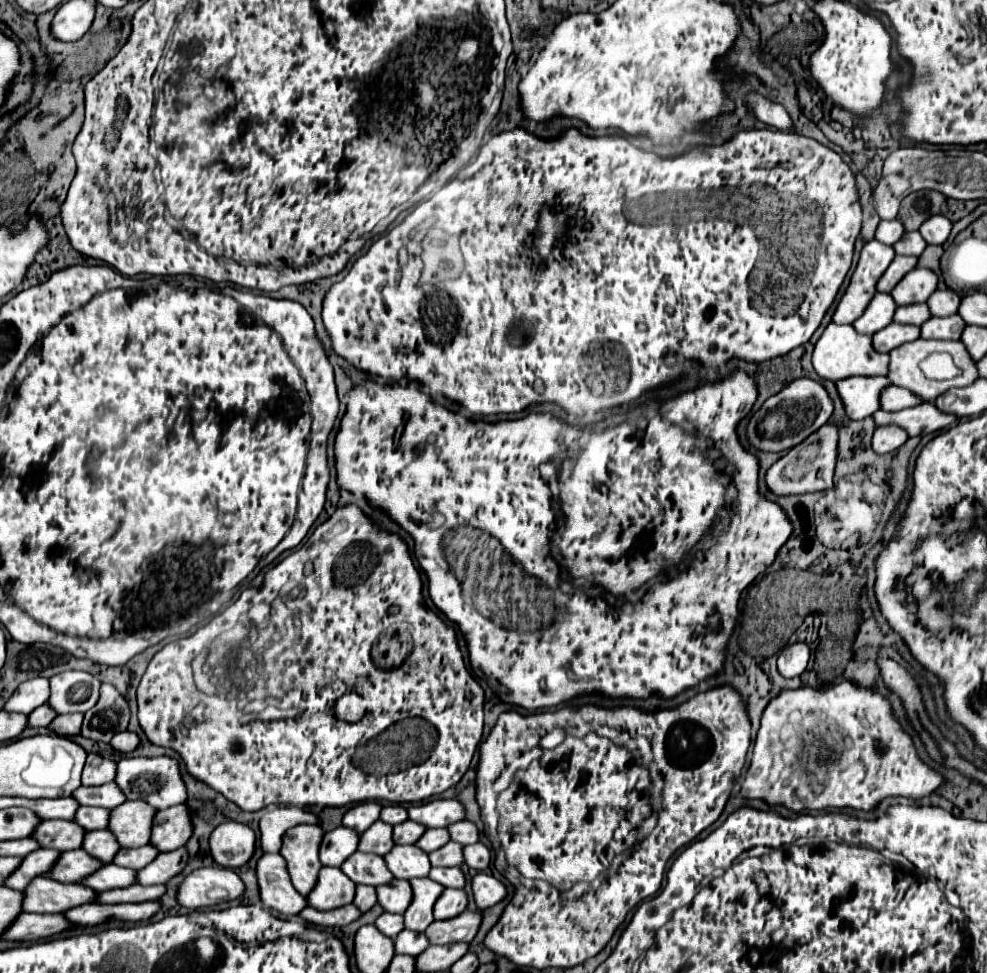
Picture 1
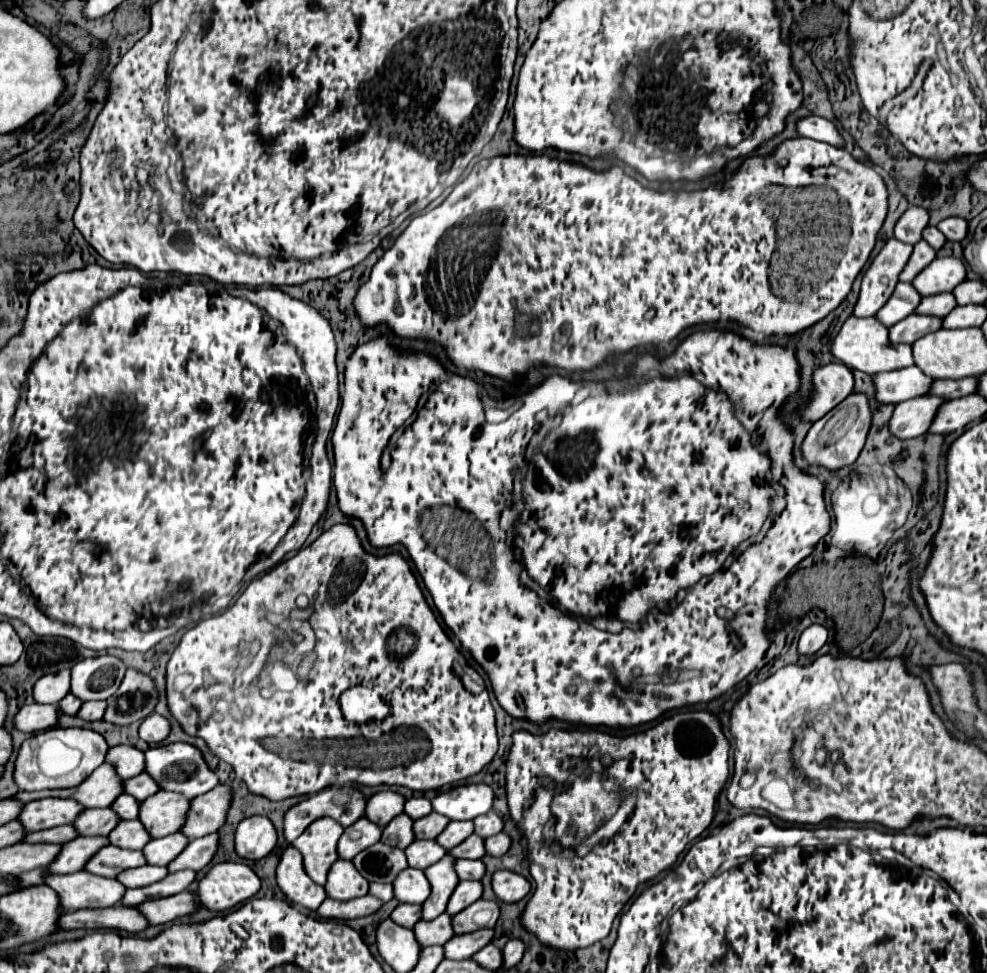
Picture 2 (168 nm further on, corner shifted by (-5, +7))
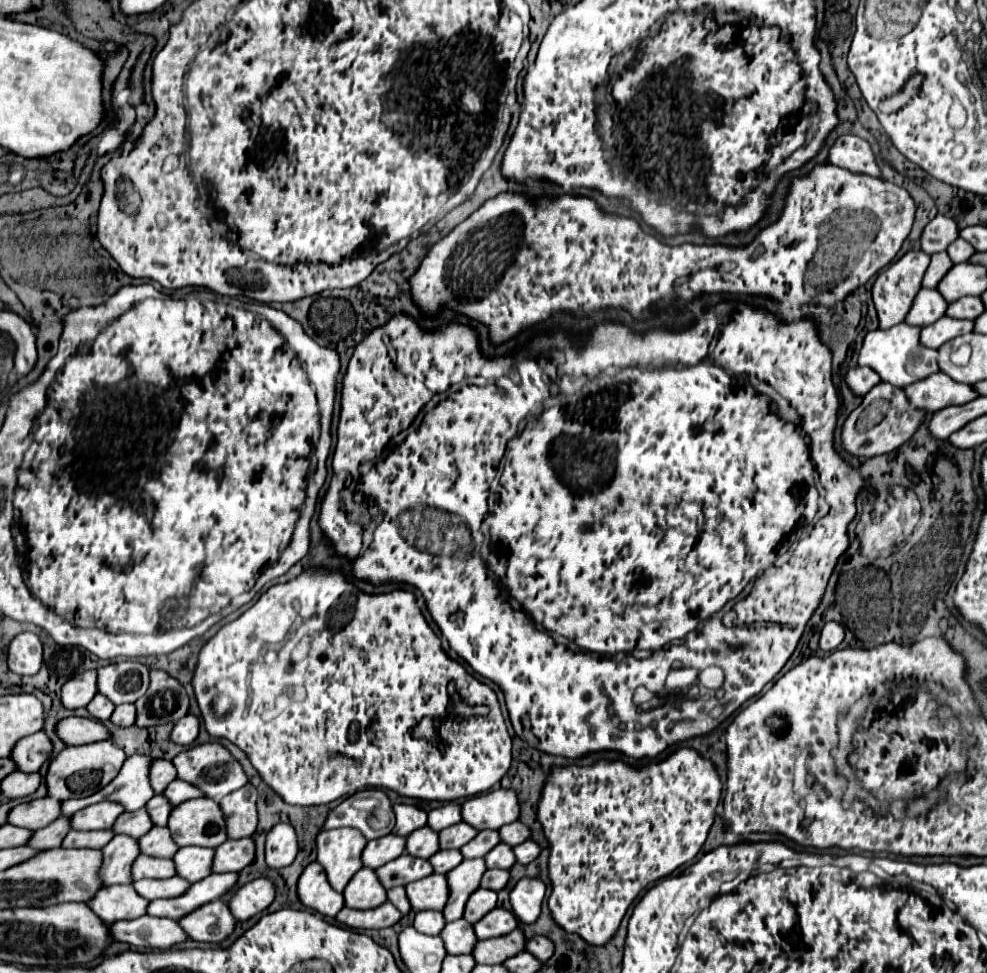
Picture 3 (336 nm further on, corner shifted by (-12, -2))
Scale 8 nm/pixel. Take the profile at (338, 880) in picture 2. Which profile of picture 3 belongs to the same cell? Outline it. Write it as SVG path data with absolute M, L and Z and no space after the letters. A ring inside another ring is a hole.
M362 867L344 889L344 901L350 909L374 909L386 901L386 891L372 869Z

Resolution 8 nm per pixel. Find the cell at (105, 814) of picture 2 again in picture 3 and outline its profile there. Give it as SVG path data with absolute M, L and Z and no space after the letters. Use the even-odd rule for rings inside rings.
M138 809L138 811L134 811L134 813L122 813L116 821L114 821L114 825L112 825L112 831L114 831L114 835L132 835L132 837L140 837L140 835L144 835L146 831L150 831L152 829L152 821L148 819L148 815L146 815L146 811L144 809Z

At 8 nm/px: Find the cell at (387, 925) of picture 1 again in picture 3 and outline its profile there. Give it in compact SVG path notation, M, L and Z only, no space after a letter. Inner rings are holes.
M420 911L420 913L416 913L412 925L418 933L438 935L446 923L442 917L442 911Z

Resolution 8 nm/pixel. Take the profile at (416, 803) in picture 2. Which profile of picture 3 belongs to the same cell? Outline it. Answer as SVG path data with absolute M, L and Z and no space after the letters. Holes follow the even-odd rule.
M446 803L442 807L436 807L428 813L428 827L432 831L442 831L444 827L450 827L454 823L460 823L460 805Z

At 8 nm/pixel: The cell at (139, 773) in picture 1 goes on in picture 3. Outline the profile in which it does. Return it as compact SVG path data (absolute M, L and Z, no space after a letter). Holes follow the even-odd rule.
M220 743L194 745L188 751L178 753L172 759L172 763L176 767L178 779L198 787L204 793L204 797L208 797L208 799L220 799L220 797L224 797L224 795L228 795L228 793L232 793L248 783L248 777L244 775L240 763Z

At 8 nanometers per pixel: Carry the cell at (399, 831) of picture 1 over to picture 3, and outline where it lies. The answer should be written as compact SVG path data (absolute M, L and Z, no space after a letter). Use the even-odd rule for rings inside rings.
M456 823L452 827L446 827L438 835L440 835L440 849L460 849L476 835L476 829L468 827L468 823Z

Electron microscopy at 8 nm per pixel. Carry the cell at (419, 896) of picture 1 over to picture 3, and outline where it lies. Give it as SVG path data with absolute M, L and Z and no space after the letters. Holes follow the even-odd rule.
M464 859L460 863L460 867L446 873L446 881L448 881L448 889L450 889L448 903L442 909L446 923L462 917L464 905L466 905L468 897L480 887L480 879L482 879L484 871L486 871L486 865L482 859Z

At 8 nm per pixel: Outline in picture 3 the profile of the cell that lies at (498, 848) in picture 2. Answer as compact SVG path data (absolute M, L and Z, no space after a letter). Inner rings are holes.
M524 841L524 843L520 843L520 845L514 845L512 847L512 851L514 851L514 855L516 855L516 863L522 863L522 865L528 865L530 861L534 861L536 857L538 857L538 853L540 853L540 847L534 843L534 841Z

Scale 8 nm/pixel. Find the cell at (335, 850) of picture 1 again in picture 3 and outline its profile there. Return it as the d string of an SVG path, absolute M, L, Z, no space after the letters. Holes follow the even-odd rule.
M386 835L374 841L368 841L362 851L362 865L376 869L404 853L404 837L398 835Z

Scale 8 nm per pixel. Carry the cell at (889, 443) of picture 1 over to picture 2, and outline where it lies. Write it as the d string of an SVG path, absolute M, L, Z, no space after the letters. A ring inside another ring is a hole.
M923 396L923 398L913 398L897 404L889 424L891 434L901 440L927 434L929 426L933 424L933 414L937 414L937 406L941 406L941 402L947 400Z

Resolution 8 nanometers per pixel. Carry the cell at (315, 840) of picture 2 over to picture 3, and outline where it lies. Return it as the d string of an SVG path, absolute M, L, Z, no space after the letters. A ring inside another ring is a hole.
M330 829L316 837L316 861L324 867L328 883L342 893L352 875L362 867L360 853L366 839L356 829Z

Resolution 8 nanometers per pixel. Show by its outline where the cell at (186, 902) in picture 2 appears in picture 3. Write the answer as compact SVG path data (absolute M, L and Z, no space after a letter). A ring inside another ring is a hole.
M216 899L212 903L206 903L206 905L194 909L192 913L180 917L178 925L194 941L220 943L234 931L236 919L232 919L228 905L220 899Z

